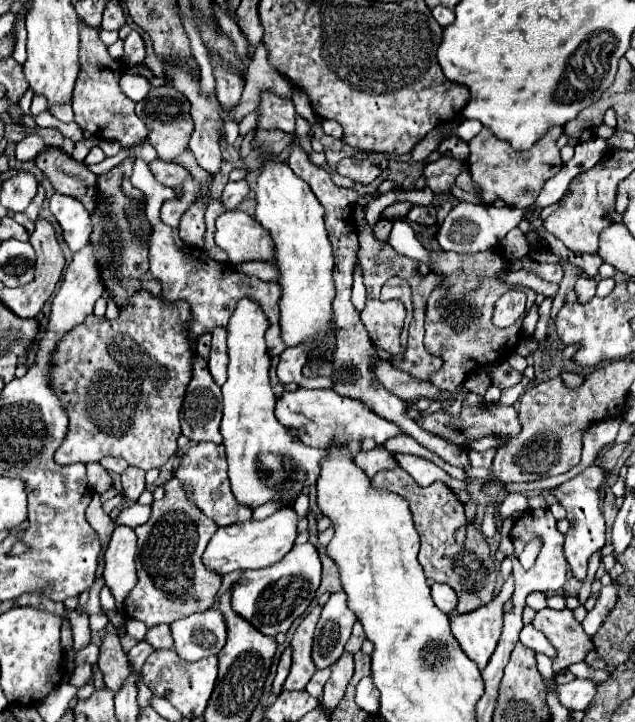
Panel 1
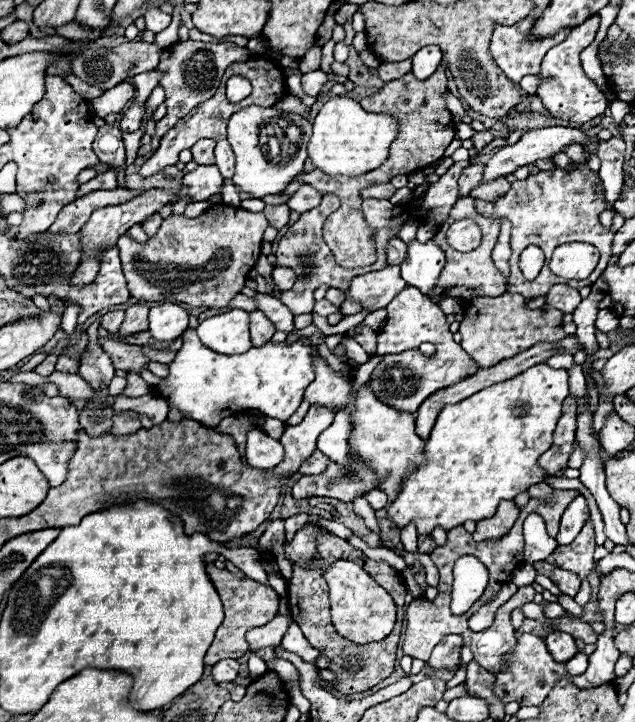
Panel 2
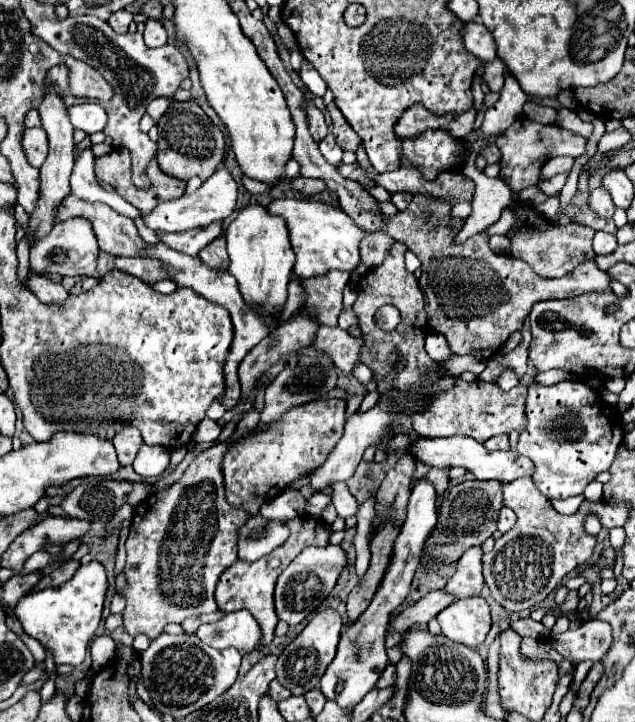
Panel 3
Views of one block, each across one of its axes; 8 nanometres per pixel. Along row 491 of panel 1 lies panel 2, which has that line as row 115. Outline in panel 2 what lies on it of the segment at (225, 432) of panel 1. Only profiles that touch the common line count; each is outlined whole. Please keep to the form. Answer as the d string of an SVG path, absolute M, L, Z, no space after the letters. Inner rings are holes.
M248 106L234 112L228 120L228 142L236 154L236 174L232 182L254 198L280 194L302 172L304 160L308 158L306 144L310 134L312 124L300 114L286 114L272 106Z

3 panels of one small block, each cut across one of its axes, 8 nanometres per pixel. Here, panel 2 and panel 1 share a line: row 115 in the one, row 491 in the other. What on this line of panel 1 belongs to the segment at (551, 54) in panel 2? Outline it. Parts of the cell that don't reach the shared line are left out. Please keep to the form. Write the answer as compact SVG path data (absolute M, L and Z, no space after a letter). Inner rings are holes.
M604 450L598 452L596 460L592 466L584 468L578 476L572 480L556 486L552 494L556 500L564 506L566 518L570 522L570 530L566 532L566 544L564 544L564 554L570 564L570 570L576 578L584 580L586 570L588 570L588 560L592 558L594 552L600 552L604 546L604 514L602 514L602 486L606 482L606 470L604 470Z

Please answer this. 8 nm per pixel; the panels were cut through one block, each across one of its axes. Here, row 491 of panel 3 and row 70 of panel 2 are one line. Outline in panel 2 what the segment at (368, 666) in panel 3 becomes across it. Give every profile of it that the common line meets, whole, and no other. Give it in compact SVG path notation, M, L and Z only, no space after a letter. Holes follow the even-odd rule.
M424 46L412 58L412 72L418 80L426 80L438 68L442 60L442 50L438 46Z

